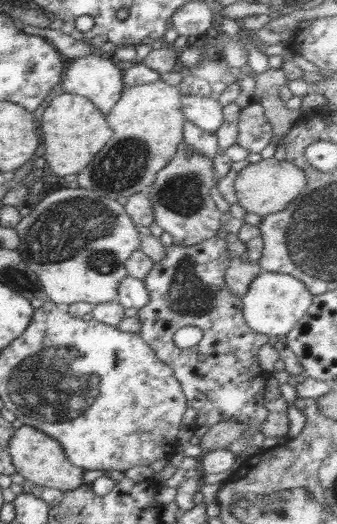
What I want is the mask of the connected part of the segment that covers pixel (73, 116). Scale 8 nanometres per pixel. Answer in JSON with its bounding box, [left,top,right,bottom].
[40,93,113,176]

